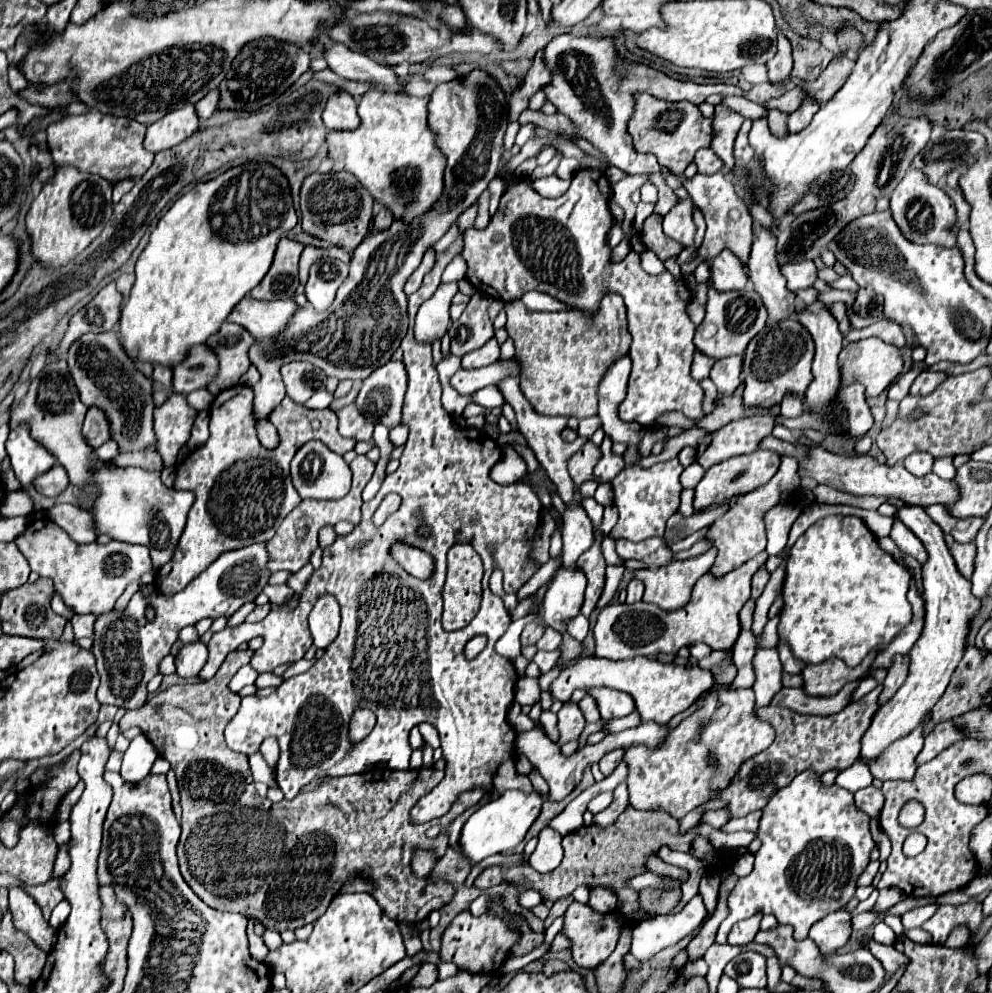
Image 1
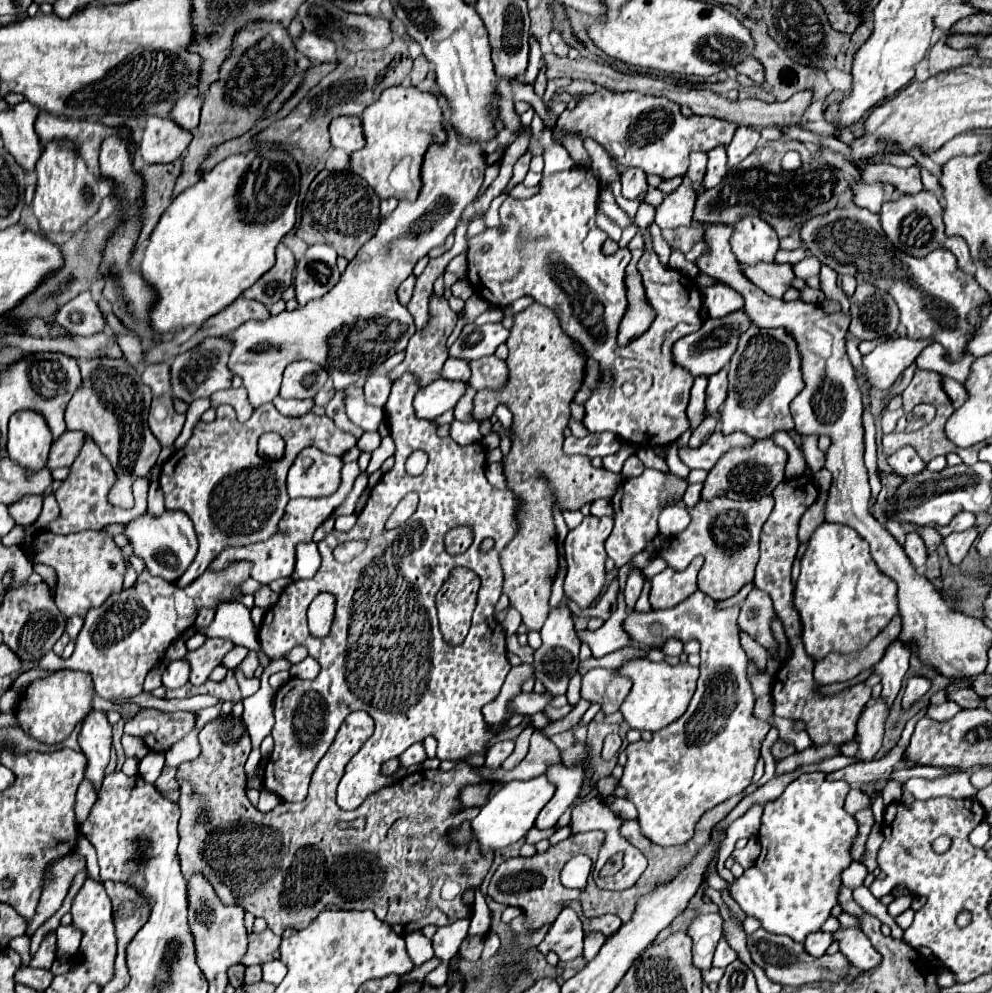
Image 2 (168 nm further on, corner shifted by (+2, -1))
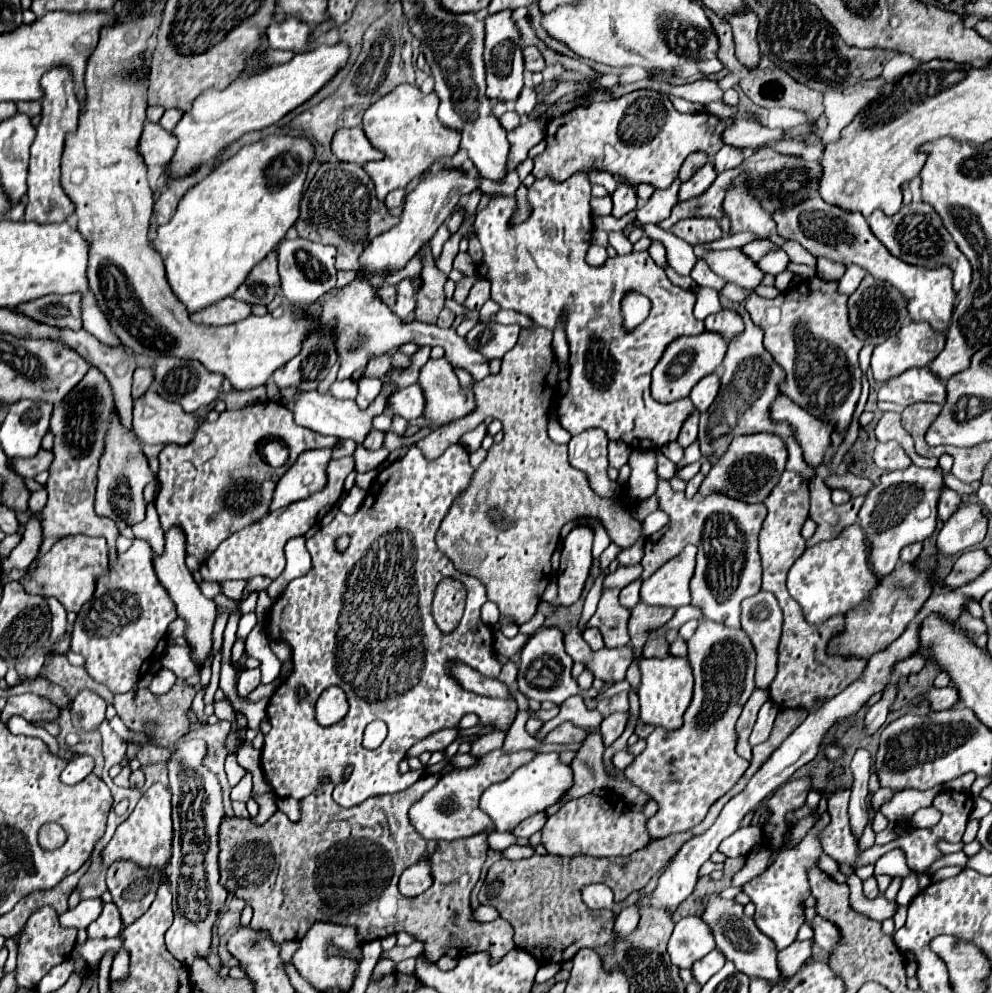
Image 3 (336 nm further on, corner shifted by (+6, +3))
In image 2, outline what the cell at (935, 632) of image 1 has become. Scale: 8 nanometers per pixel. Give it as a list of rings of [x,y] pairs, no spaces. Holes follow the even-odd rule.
[[[910,676],[906,682],[906,690],[904,690],[904,698],[902,698],[902,710],[910,710],[912,704],[916,704],[928,690],[930,690],[932,682],[924,676]]]

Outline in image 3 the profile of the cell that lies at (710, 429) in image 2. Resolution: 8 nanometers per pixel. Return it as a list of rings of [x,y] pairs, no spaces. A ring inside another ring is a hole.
[[[698,439],[696,440],[696,442],[692,443],[692,445],[690,445],[688,448],[686,448],[684,452],[685,453],[683,460],[676,465],[676,471],[679,468],[682,468],[688,464],[699,460],[702,457],[702,454],[699,449]]]

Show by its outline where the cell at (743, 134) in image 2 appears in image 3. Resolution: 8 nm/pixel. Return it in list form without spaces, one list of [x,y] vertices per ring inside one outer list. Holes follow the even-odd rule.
[[[722,146],[722,150],[714,156],[712,164],[714,164],[716,172],[724,172],[724,170],[730,170],[730,168],[740,166],[740,164],[742,164],[742,160],[744,160],[742,150],[732,148],[732,146]]]

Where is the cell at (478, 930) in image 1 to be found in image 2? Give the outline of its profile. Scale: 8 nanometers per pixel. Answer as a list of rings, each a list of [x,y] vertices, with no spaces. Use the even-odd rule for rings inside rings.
[[[466,936],[458,952],[464,960],[480,960],[482,948],[484,948],[484,936]]]

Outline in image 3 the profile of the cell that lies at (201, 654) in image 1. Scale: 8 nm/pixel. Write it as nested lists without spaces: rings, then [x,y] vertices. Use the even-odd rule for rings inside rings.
[[[160,668],[160,670],[154,674],[148,690],[150,690],[152,694],[156,694],[156,696],[162,696],[162,694],[166,694],[166,692],[174,686],[174,682],[176,682],[174,672],[172,672],[172,670],[166,670],[166,668]]]

